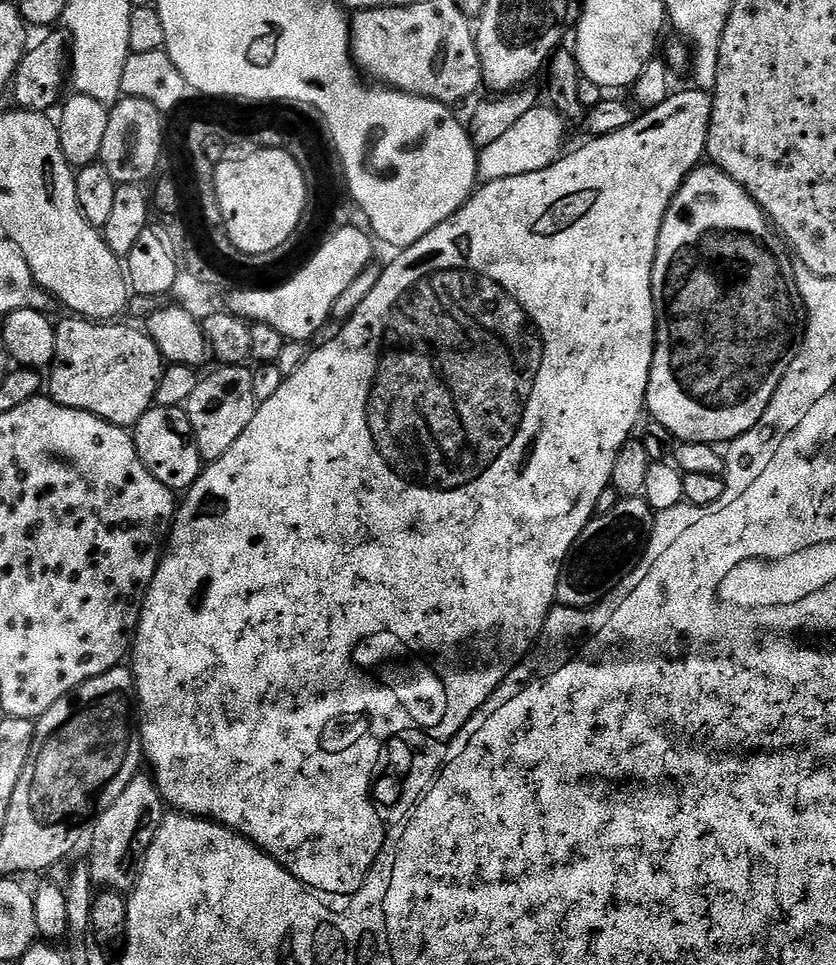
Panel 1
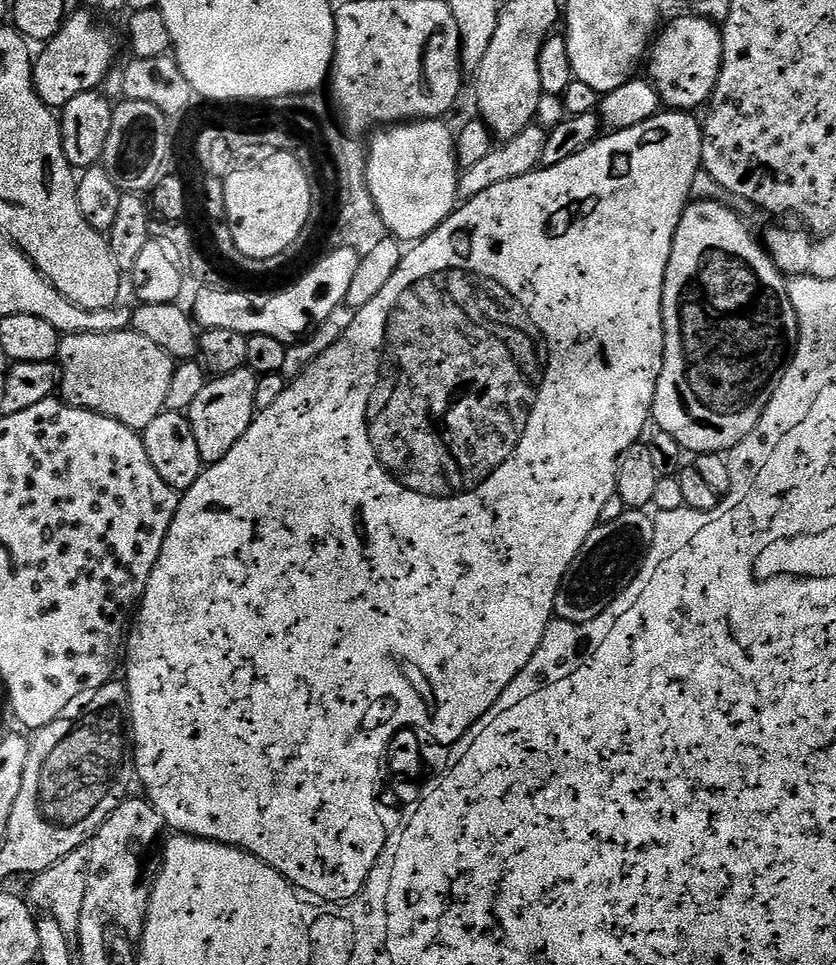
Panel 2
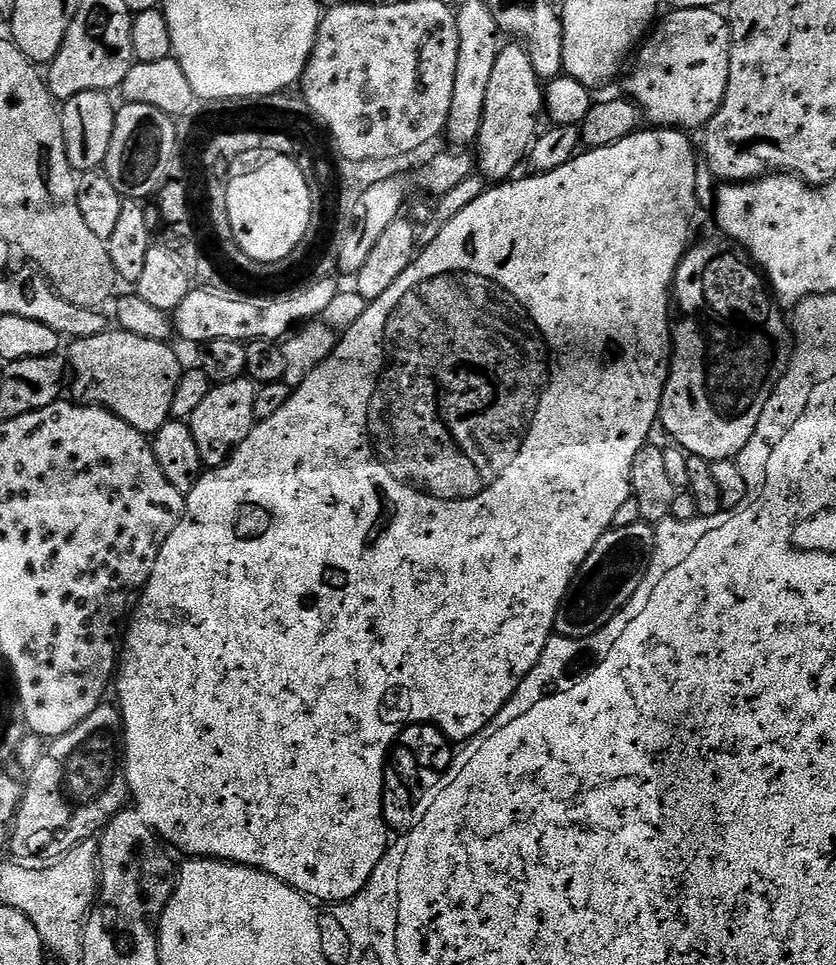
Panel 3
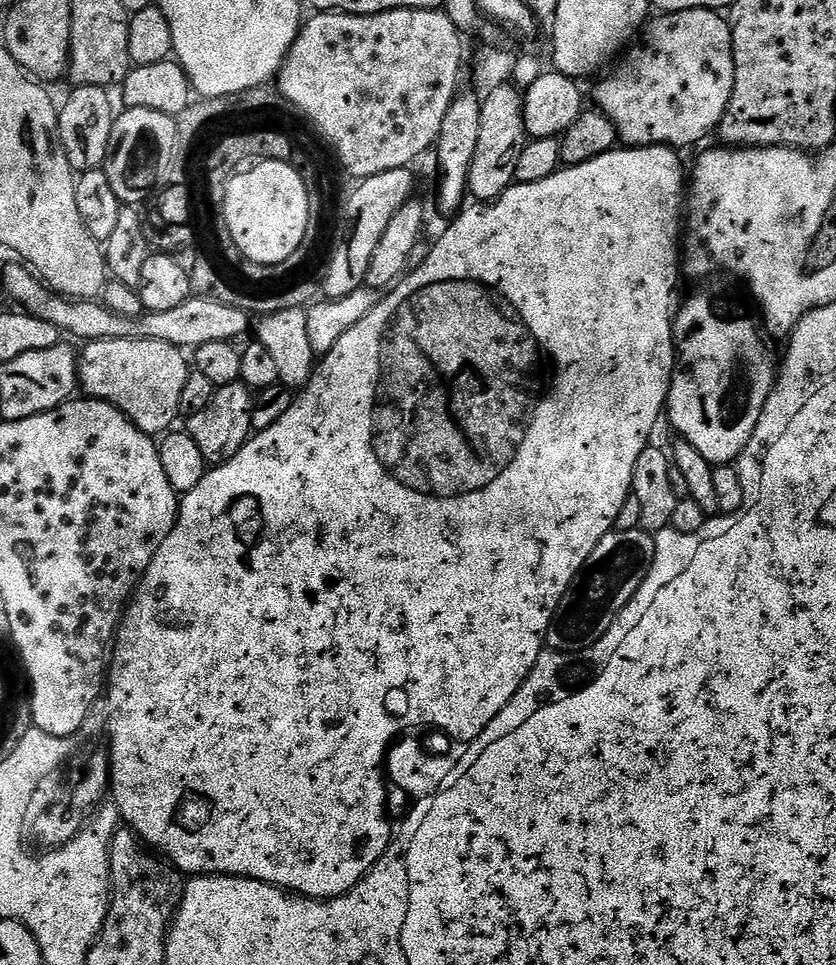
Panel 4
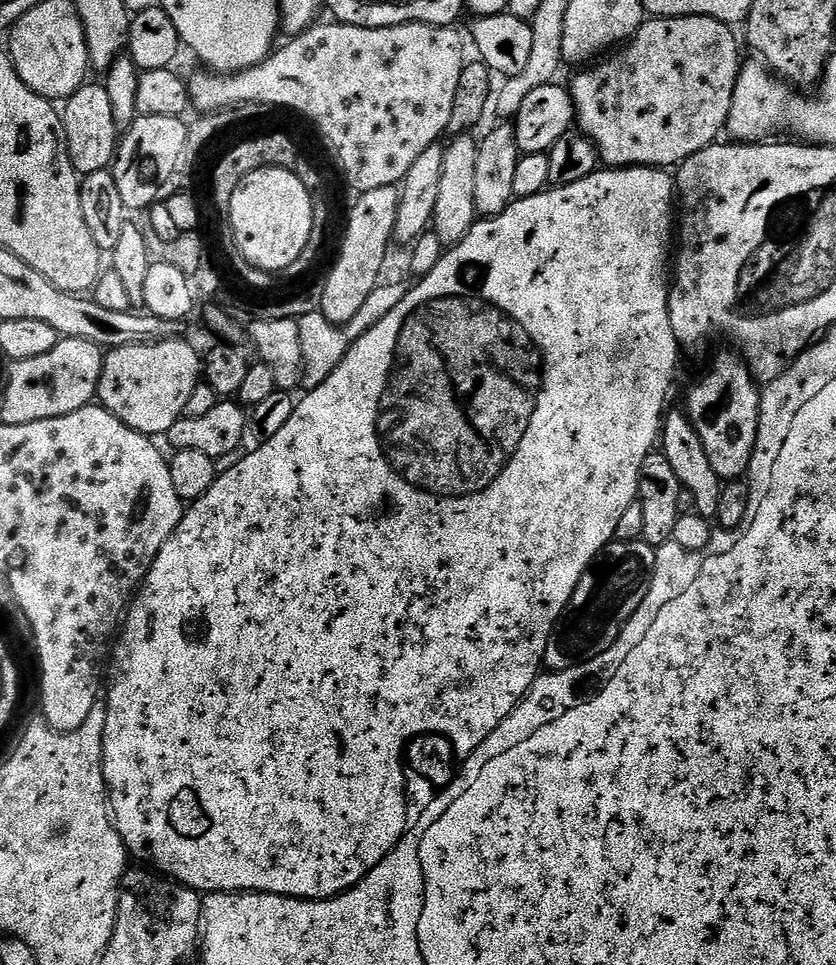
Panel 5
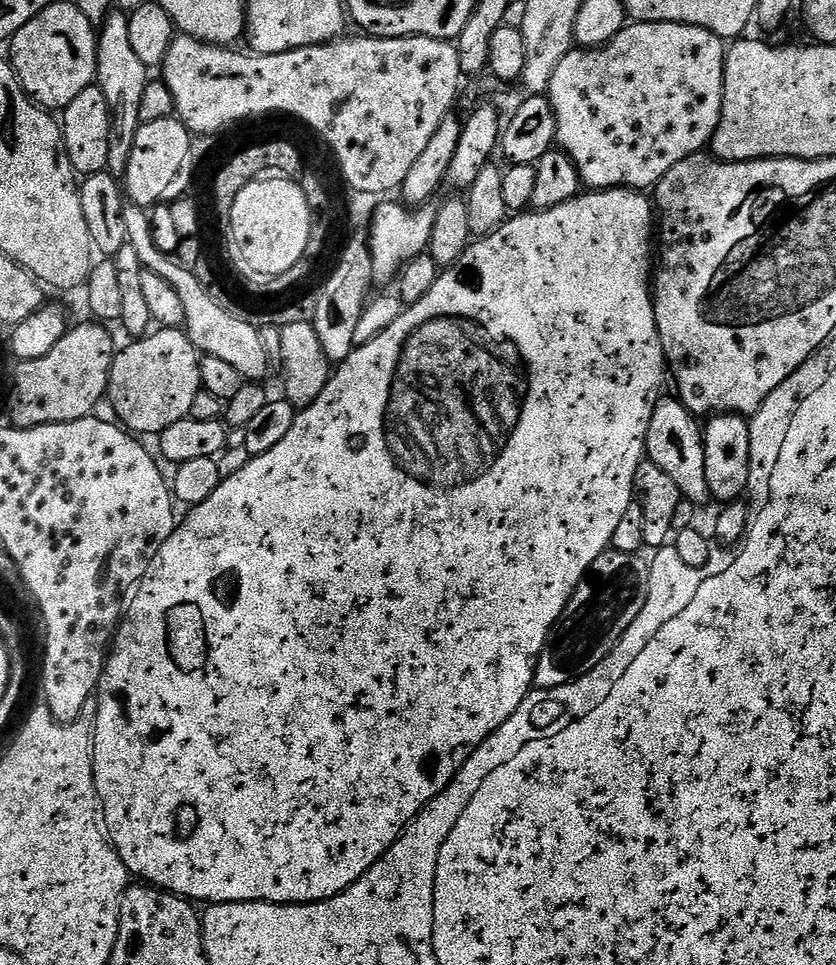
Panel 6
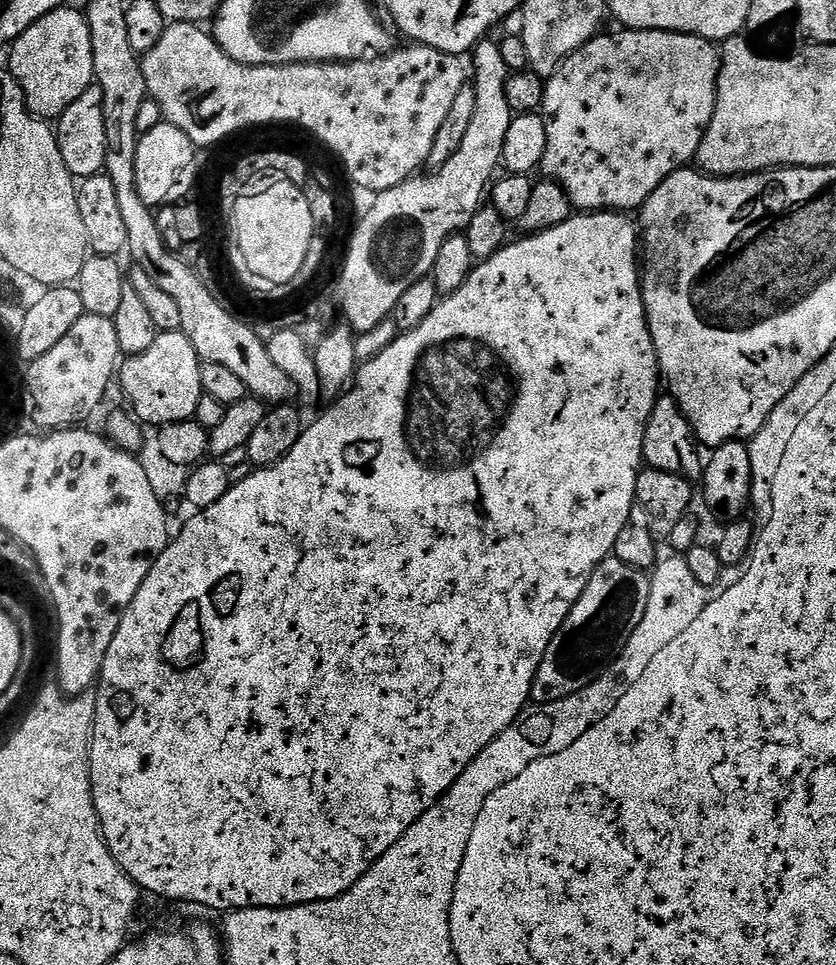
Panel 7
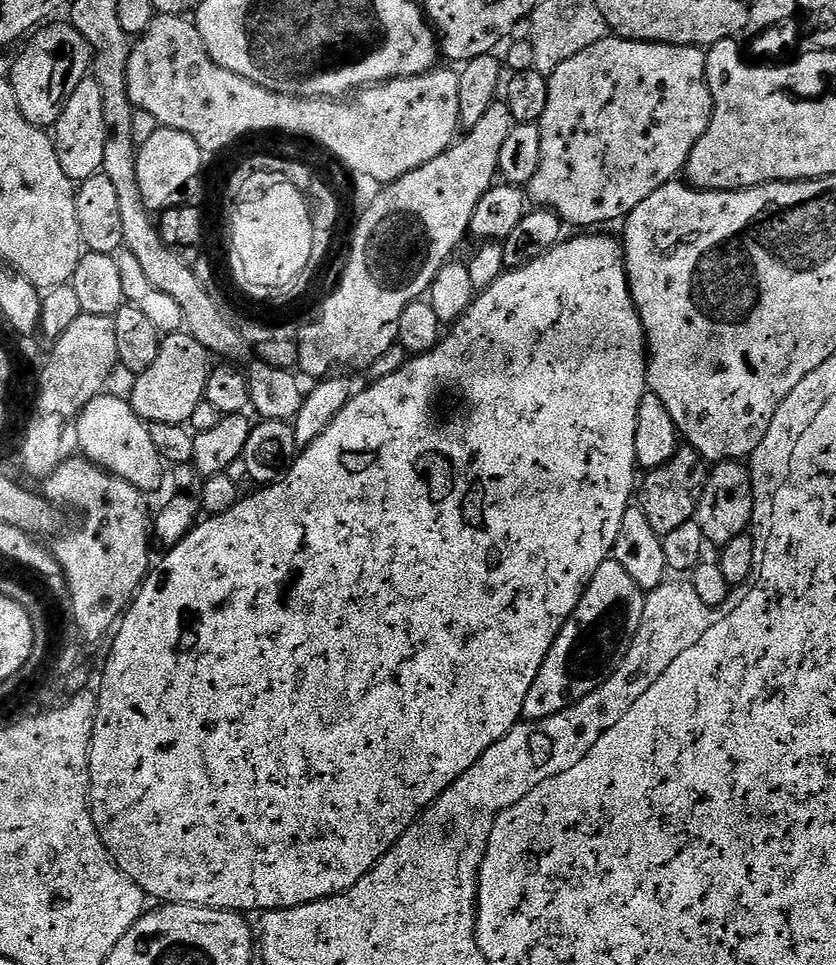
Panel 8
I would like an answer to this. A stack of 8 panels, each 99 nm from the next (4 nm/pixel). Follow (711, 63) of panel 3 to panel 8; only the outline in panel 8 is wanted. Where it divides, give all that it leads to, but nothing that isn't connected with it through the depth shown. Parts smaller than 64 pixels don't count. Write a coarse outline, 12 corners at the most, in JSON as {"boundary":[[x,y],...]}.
{"boundary":[[607,34],[547,77],[529,201],[623,221],[710,126],[703,48]]}

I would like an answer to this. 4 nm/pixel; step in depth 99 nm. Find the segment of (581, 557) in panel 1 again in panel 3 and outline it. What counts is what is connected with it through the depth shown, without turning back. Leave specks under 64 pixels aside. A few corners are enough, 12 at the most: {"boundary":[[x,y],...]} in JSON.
{"boundary":[[608,529],[574,574],[555,635],[606,626],[644,581],[656,529]]}

